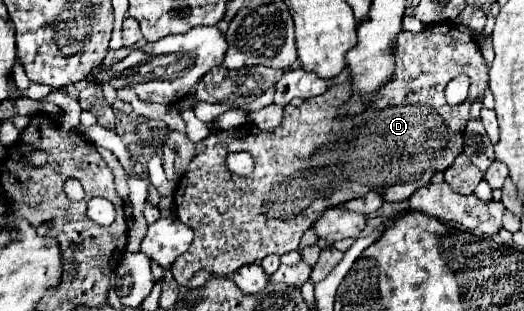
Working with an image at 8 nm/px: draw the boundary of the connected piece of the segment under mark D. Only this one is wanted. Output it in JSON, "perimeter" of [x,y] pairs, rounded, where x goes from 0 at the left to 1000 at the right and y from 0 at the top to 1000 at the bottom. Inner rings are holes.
{"perimeter":[[[849,64],[849,71],[838,71],[838,77],[819,77],[811,84],[803,103],[765,103],[758,135],[754,135],[754,232],[746,244],[746,257],[727,283],[727,296],[716,309],[716,322],[700,341],[697,367],[685,373],[685,379],[658,379],[658,386],[647,386],[643,379],[643,347],[651,328],[662,322],[670,283],[666,283],[666,232],[658,232],[658,244],[635,257],[635,277],[613,302],[613,309],[597,309],[597,315],[586,315],[574,341],[555,341],[548,334],[544,341],[544,373],[540,373],[540,399],[536,412],[529,412],[525,424],[510,431],[510,424],[494,424],[487,405],[464,405],[456,418],[437,418],[437,424],[403,424],[395,444],[387,444],[384,457],[372,463],[372,502],[368,514],[361,521],[361,540],[357,553],[345,566],[345,592],[338,605],[349,611],[345,624],[345,643],[338,656],[338,701],[357,720],[368,746],[372,746],[372,765],[361,791],[361,836],[353,823],[342,823],[330,849],[326,849],[326,875],[330,875],[330,894],[338,900],[342,920],[357,920],[365,887],[380,868],[395,868],[410,887],[441,887],[452,862],[460,862],[464,849],[483,849],[483,842],[494,842],[502,836],[510,817],[548,817],[555,804],[567,804],[567,785],[574,772],[574,759],[582,752],[582,740],[594,727],[594,707],[601,707],[601,682],[616,682],[616,669],[632,669],[639,656],[658,656],[662,643],[674,643],[674,637],[685,637],[693,624],[700,624],[704,611],[716,611],[731,630],[731,643],[739,650],[761,650],[761,643],[773,643],[781,637],[796,605],[803,605],[807,592],[815,592],[823,579],[823,559],[834,553],[834,547],[849,547],[853,534],[865,527],[865,514],[880,495],[884,482],[884,412],[895,386],[895,354],[906,328],[918,328],[922,322],[922,302],[926,302],[926,283],[933,277],[933,212],[926,199],[926,186],[918,180],[914,167],[914,148],[910,148],[910,129],[899,116],[899,109],[887,109],[880,103],[868,77],[861,77],[861,64]],[[872,238],[895,238],[899,251],[899,277],[895,277],[895,315],[880,334],[880,341],[857,341],[849,328],[849,309],[845,309],[845,289],[849,289],[849,270],[868,251]],[[448,482],[471,482],[483,508],[487,508],[487,553],[471,572],[460,572],[460,566],[448,566],[433,547],[429,534],[429,502],[437,489],[448,489]]]}

